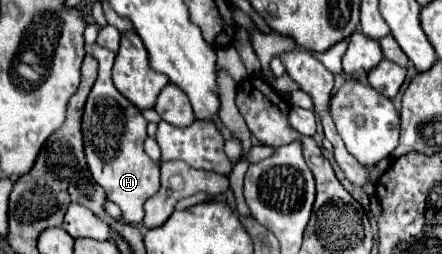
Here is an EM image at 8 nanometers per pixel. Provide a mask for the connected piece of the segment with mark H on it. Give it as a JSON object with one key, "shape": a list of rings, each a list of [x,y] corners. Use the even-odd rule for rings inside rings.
{"shape":[[[85,44],[87,54],[91,54],[99,62],[99,76],[93,84],[81,118],[83,132],[83,148],[89,172],[93,180],[105,190],[107,200],[115,202],[121,208],[121,218],[127,224],[139,224],[145,216],[143,204],[159,190],[159,168],[161,162],[151,160],[143,152],[143,142],[147,138],[147,120],[141,110],[133,106],[111,82],[111,68],[115,60],[115,52],[99,46]]]}

